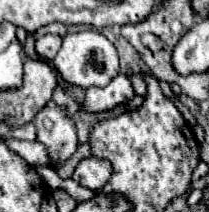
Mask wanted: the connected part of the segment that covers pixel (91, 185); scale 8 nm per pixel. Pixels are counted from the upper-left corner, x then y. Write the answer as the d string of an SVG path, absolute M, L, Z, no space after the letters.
M91 157L91 159L83 159L77 165L77 169L73 173L73 179L81 187L87 187L91 191L97 191L97 189L101 189L107 183L109 175L111 175L111 165L107 161L101 161L101 159Z

